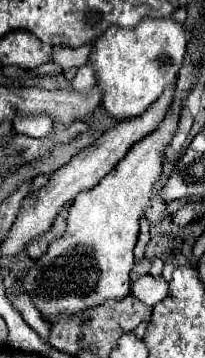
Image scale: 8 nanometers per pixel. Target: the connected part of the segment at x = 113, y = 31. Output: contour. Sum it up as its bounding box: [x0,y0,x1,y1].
[88,17,188,119]

